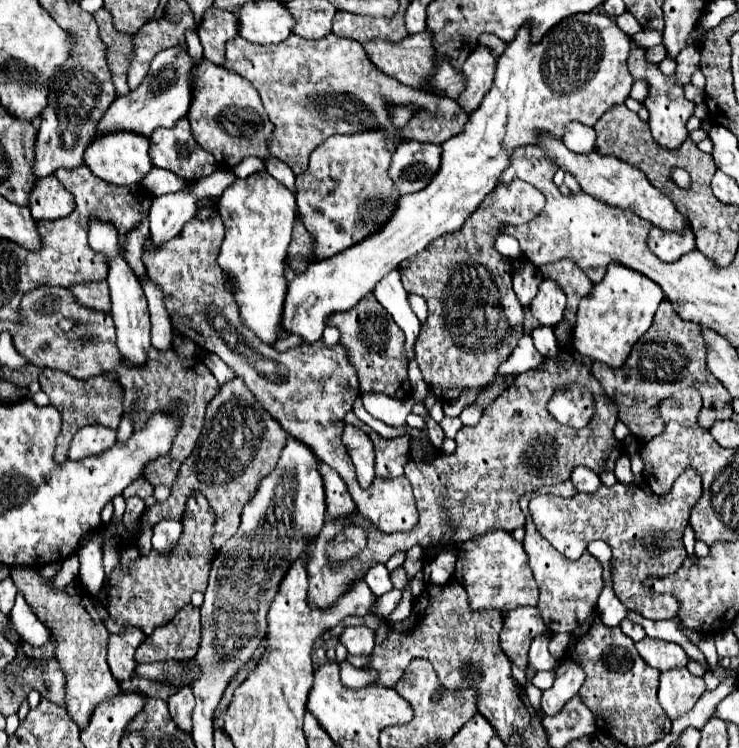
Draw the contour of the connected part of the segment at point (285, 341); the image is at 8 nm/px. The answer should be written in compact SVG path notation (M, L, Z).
M295 334L282 335L282 337L280 337L280 339L278 339L278 341L276 341L276 343L273 345L273 347L277 351L284 352L292 347L299 346L302 343L303 343L302 338Z

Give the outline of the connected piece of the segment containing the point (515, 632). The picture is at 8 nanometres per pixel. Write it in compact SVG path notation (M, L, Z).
M516 607L514 611L506 613L500 633L500 647L512 665L518 669L528 667L528 649L532 635L540 635L540 631L546 631L546 625L540 619L538 607Z

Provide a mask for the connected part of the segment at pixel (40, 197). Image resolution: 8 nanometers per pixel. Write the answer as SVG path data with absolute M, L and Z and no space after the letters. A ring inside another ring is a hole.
M50 175L36 181L36 187L30 195L30 211L34 219L60 219L70 215L74 209L74 197L68 193L62 183Z

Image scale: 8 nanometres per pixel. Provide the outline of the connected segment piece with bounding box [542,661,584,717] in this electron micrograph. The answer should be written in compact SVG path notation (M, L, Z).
M560 661L556 665L556 681L550 689L546 689L542 693L542 707L546 711L546 715L558 715L564 705L578 695L578 689L584 683L584 671L580 671L580 667L576 667L576 663L572 661Z

